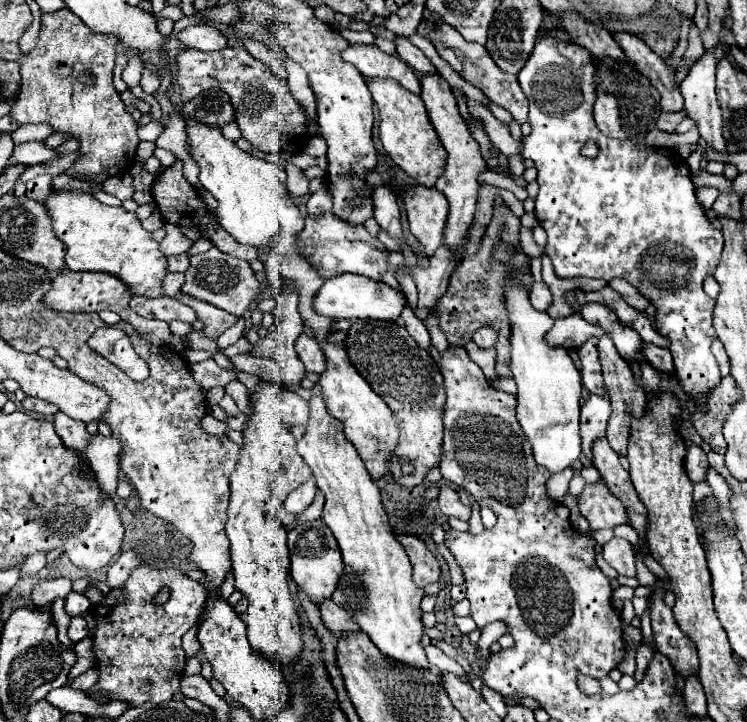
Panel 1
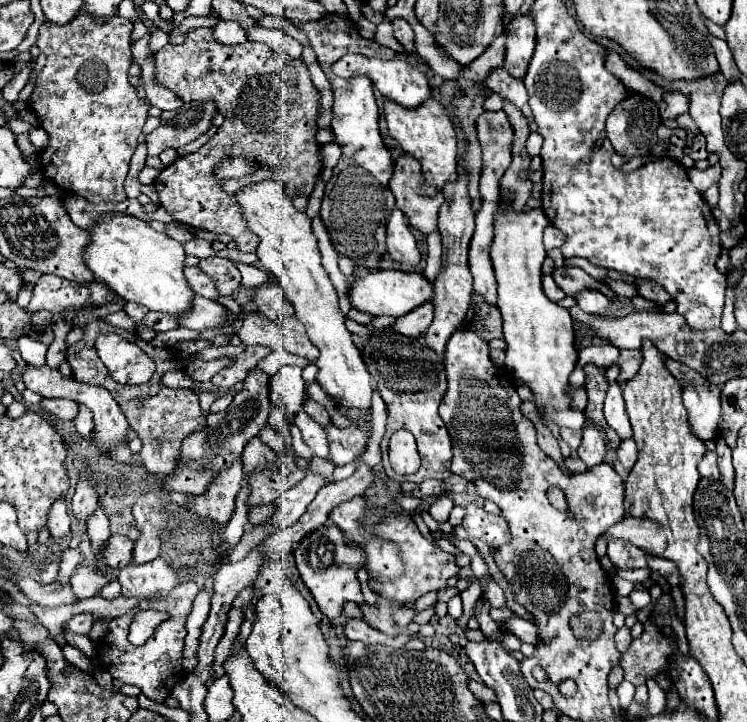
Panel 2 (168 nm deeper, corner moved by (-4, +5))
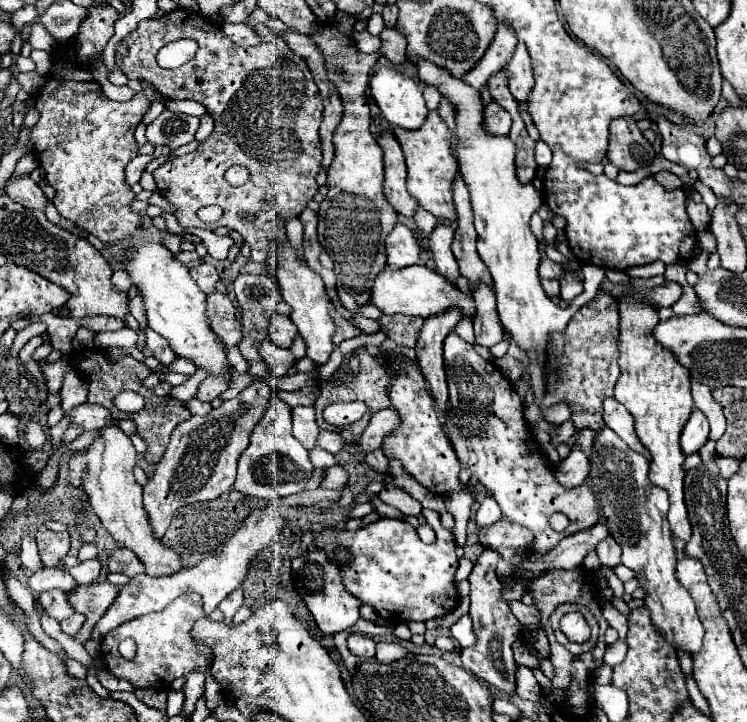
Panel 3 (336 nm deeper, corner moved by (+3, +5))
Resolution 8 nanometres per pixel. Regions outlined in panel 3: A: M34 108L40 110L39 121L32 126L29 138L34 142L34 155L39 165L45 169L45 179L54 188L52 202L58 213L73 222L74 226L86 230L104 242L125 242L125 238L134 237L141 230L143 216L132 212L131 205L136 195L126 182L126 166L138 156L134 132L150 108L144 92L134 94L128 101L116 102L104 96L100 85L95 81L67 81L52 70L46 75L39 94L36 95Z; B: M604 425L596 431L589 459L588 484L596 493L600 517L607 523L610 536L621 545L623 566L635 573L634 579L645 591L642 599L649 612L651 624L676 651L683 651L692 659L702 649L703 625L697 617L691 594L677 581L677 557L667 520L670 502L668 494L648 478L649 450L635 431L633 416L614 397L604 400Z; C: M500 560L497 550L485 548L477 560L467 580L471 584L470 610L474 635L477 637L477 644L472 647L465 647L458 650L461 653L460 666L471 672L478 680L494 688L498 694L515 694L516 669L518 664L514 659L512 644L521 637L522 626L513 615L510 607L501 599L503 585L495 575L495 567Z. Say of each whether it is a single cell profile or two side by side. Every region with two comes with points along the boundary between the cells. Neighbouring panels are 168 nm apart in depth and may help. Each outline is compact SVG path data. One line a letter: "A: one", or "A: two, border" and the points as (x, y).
A: one
B: two, border (604, 425), (608, 425), (632, 449), (641, 453), (649, 461)
C: one

